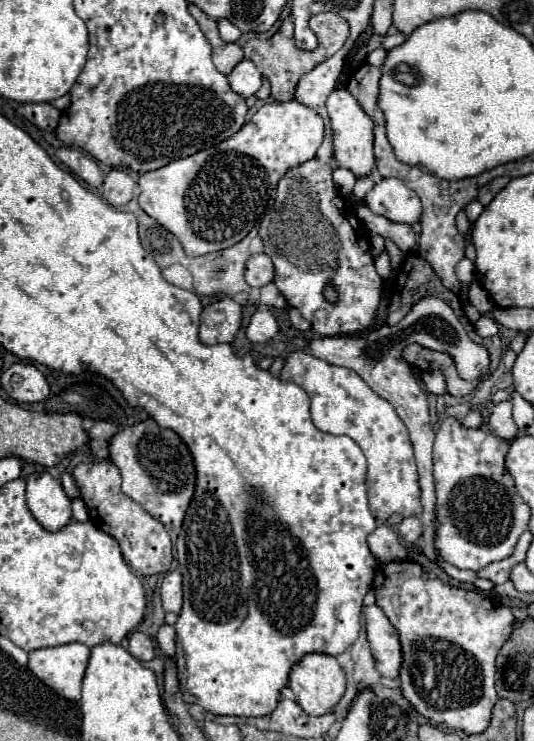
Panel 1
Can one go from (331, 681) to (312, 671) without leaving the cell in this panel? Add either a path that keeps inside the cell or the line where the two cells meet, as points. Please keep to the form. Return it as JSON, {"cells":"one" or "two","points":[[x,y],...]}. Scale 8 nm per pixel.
{"cells":"one","points":[[320,679]]}

